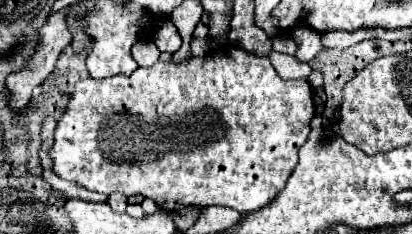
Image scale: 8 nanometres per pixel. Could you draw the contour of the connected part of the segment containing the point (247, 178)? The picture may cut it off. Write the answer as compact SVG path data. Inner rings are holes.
M231 46L231 48L219 50L219 52L211 52L209 56L189 56L181 62L175 62L175 60L161 62L159 60L149 68L137 68L131 76L111 76L111 78L103 78L103 80L85 78L85 80L77 82L73 98L69 100L63 118L57 122L55 146L51 148L49 156L53 158L53 172L57 176L77 182L77 184L85 186L87 190L103 192L107 196L113 192L121 192L125 196L141 194L145 198L155 200L159 204L159 208L163 208L167 212L181 210L183 206L211 206L211 204L229 206L229 208L235 208L237 212L251 212L251 210L257 210L257 208L263 208L265 204L269 204L287 184L287 180L297 164L297 150L307 140L307 134L311 130L313 114L315 114L313 90L307 80L283 80L275 72L273 64L267 58L261 58L253 52L245 52L245 50Z

